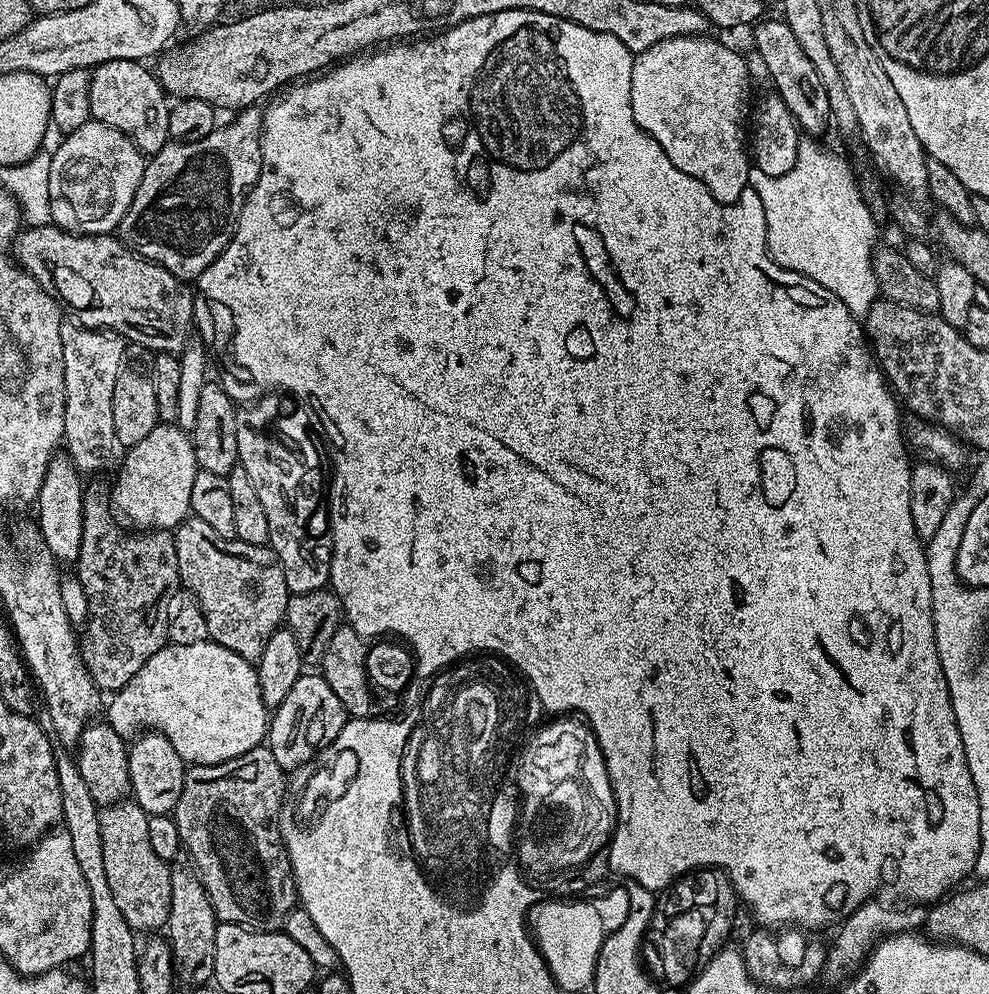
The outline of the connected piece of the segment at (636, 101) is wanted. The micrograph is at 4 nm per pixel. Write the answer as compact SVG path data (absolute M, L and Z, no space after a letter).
M697 34L666 38L654 46L650 46L650 50L635 53L630 74L630 106L634 114L634 122L638 122L638 126L647 136L655 138L658 146L662 146L666 158L670 158L670 162L674 162L674 166L678 166L678 170L682 170L682 174L690 174L690 178L698 178L698 182L702 182L702 186L706 186L706 190L710 190L710 194L714 194L714 198L720 204L733 204L743 194L744 189L749 187L750 152L746 147L745 129L743 132L739 124L739 120L743 116L745 119L746 116L744 103L748 100L748 64L734 49L727 48L722 41L711 40L710 37L711 35L708 34Z

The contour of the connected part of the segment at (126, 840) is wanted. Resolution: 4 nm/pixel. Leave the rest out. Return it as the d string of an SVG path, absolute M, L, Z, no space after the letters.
M131 799L119 804L107 805L100 813L102 830L102 866L106 866L106 882L110 882L110 894L118 902L118 910L137 933L163 929L170 914L169 861L158 858L150 846L148 813L142 811Z

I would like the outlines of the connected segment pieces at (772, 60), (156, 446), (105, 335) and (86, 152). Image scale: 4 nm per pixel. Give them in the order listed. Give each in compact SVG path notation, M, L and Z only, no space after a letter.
M764 18L755 25L756 52L772 79L775 95L786 102L801 133L812 138L823 137L823 132L830 128L832 111L830 98L826 98L826 89L822 86L822 78L818 78L818 70L814 70L814 62L802 54L802 46L798 46L798 38L790 31L790 26L783 18L768 20Z
M161 422L123 454L124 465L116 476L116 485L110 488L115 515L121 521L132 520L136 530L174 530L188 519L192 511L190 489L198 471L191 435L175 423Z
M79 322L61 323L62 362L64 363L64 439L63 447L81 474L96 472L103 466L103 456L116 444L114 434L114 382L118 382L124 364L126 341L107 328L85 328Z
M93 119L88 120L86 126L78 126L78 130L67 133L61 140L64 141L57 146L56 152L51 153L50 162L52 223L66 232L75 232L77 236L103 236L115 233L126 210L130 210L130 202L134 202L138 182L142 182L146 163L144 153L122 130Z

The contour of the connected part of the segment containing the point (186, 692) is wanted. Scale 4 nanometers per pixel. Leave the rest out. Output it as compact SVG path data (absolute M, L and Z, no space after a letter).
M209 639L194 642L194 646L178 646L171 642L165 644L144 663L134 678L130 678L128 685L119 688L109 700L112 701L106 704L106 723L118 735L132 738L145 730L161 732L170 746L174 746L174 750L178 750L183 760L192 766L221 764L261 747L270 723L270 709L262 702L256 664Z

